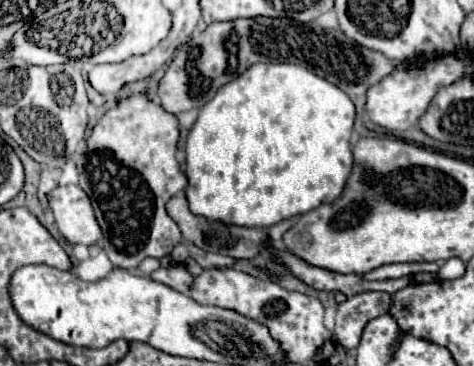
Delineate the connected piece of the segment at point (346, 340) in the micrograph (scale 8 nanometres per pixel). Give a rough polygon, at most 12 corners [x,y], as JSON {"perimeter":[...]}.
{"perimeter":[[360,292],[338,306],[334,340],[352,350],[364,326],[388,314],[388,292]]}

